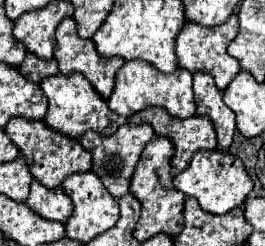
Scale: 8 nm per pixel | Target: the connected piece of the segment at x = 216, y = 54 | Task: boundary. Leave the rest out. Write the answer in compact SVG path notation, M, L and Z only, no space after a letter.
M231 16L227 22L223 22L221 26L215 26L215 28L205 28L205 26L187 22L181 28L179 36L177 36L175 54L177 54L177 60L179 60L179 68L185 68L189 72L205 72L205 74L211 74L215 78L215 86L219 90L225 90L227 84L241 70L239 68L239 62L227 54L227 46L233 42L233 38L237 36L237 32L239 32L237 16Z

